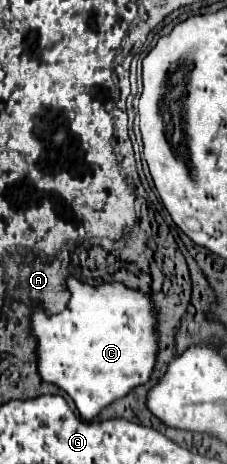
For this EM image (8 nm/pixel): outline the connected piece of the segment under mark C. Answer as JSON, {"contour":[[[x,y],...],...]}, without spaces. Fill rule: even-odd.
{"contour":[[[76,278],[68,280],[70,302],[60,314],[46,316],[44,310],[32,310],[32,334],[38,338],[38,372],[42,380],[52,382],[68,392],[84,420],[94,418],[104,406],[116,398],[126,396],[134,386],[144,384],[150,378],[156,360],[156,338],[154,338],[154,316],[152,302],[146,294],[130,290],[118,282],[88,286]]]}

